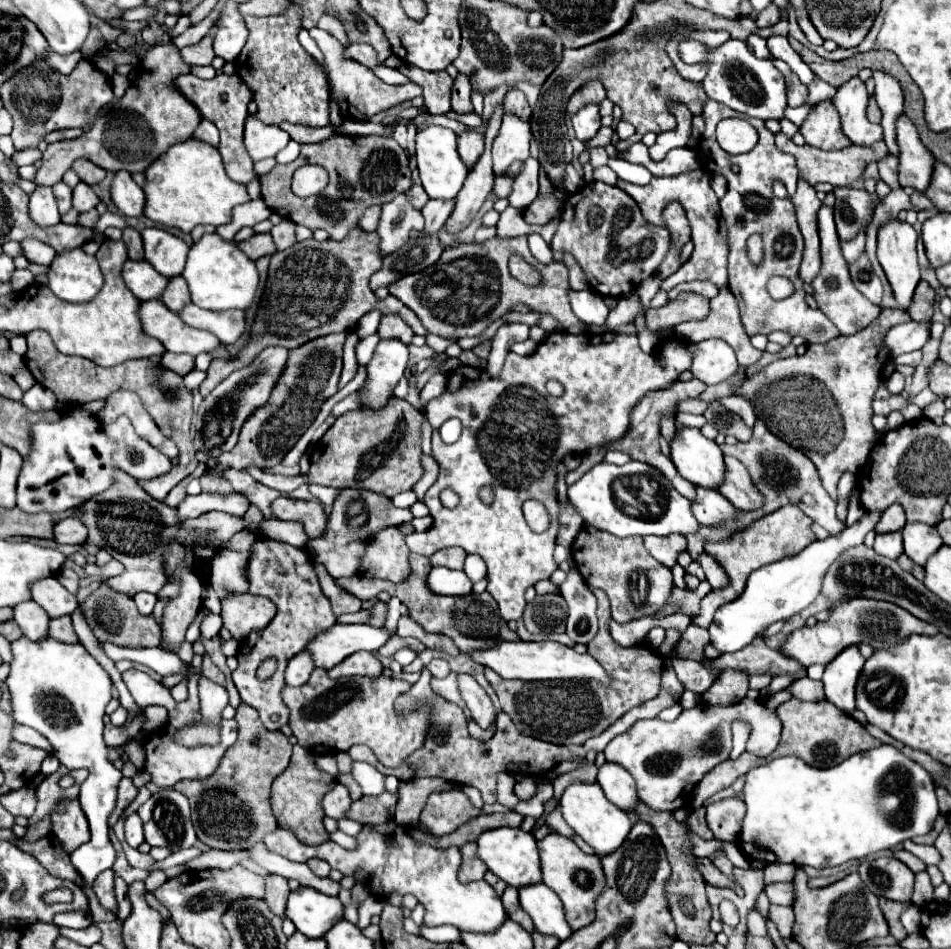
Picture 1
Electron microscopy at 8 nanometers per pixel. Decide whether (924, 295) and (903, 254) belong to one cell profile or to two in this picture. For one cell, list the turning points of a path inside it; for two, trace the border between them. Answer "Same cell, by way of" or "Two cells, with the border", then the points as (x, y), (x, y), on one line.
Two cells, with the border (908, 310), (909, 306), (912, 305), (912, 299), (917, 284), (919, 284), (920, 280)

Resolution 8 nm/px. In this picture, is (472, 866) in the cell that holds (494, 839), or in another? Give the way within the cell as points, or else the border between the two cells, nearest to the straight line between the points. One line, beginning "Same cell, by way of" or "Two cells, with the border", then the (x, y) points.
Two cells, with the border (476, 843), (478, 857), (481, 858), (481, 860), (487, 865), (488, 871)

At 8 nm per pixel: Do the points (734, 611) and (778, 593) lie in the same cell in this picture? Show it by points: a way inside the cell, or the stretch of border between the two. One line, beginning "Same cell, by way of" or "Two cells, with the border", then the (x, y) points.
Same cell, by way of (756, 602)

